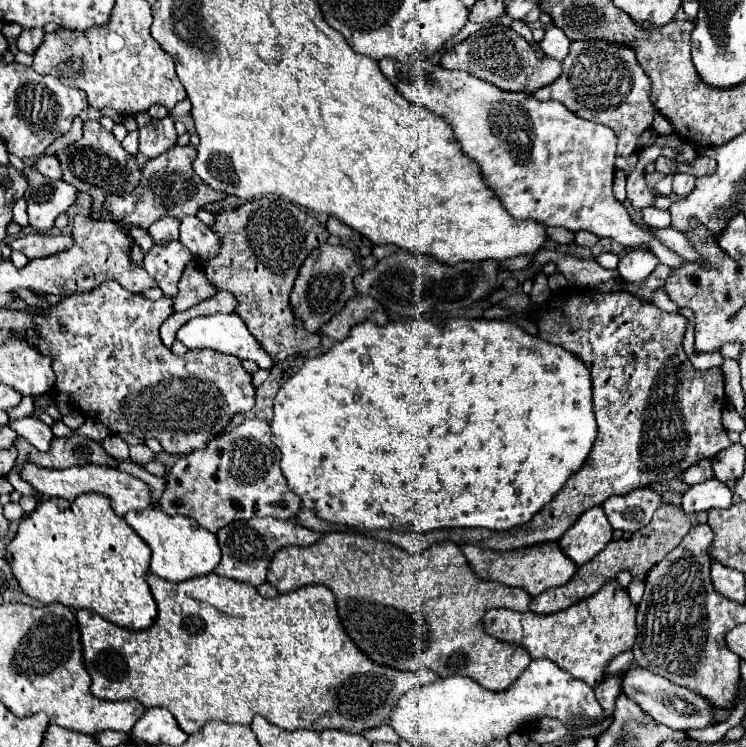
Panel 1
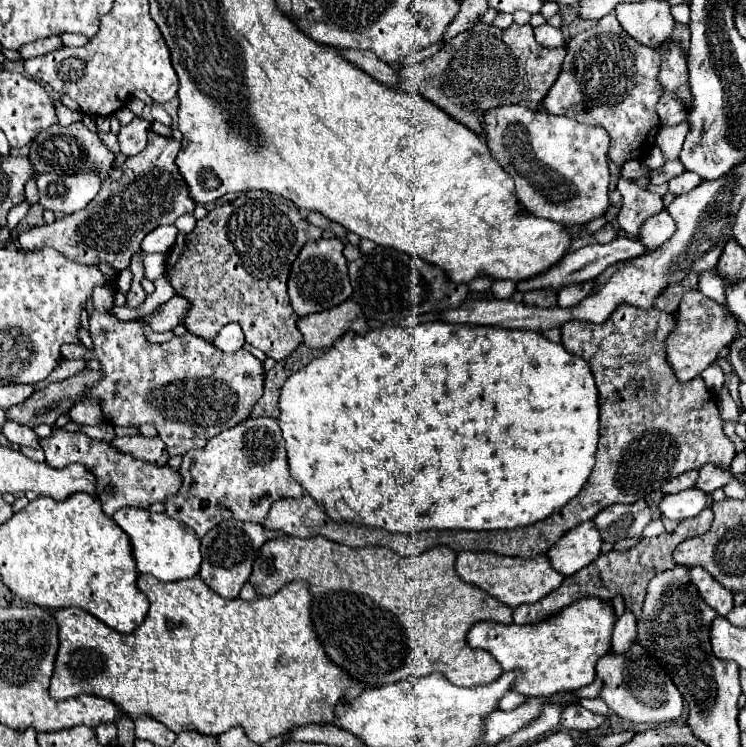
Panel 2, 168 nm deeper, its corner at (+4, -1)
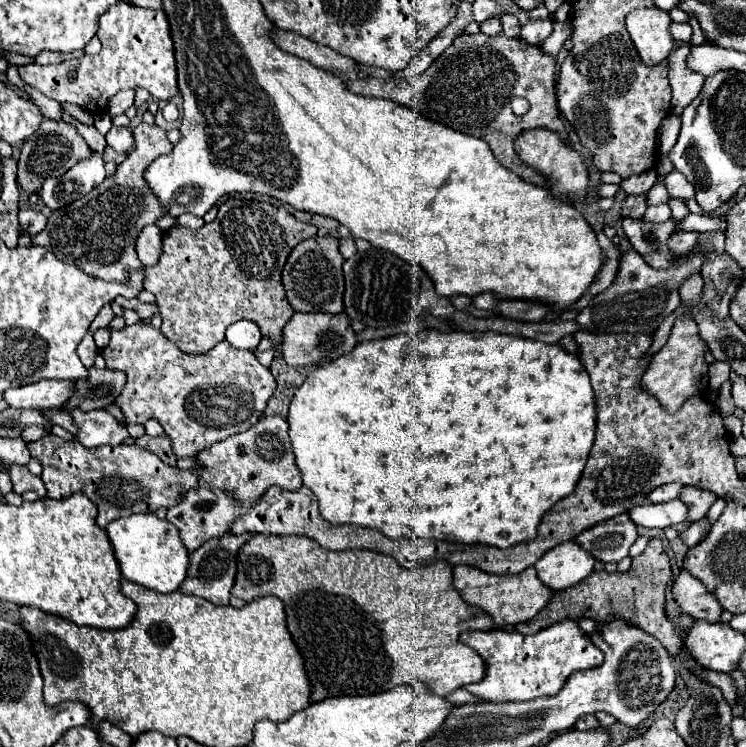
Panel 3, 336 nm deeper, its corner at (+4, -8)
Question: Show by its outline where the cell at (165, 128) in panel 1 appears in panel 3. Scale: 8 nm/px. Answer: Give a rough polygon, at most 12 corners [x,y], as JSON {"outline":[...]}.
{"outline":[[112,126],[106,142],[116,152],[130,152],[134,136],[130,128]]}

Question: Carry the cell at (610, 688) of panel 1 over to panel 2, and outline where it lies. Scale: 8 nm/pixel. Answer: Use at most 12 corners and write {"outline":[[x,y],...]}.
{"outline":[[580,704],[568,705],[560,727],[590,731],[606,717],[591,713]]}

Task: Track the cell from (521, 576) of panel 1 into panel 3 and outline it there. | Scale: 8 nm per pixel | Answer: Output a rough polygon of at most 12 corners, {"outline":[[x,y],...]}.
{"outline":[[454,566],[454,588],[496,628],[532,620],[552,598],[534,568],[496,576]]}

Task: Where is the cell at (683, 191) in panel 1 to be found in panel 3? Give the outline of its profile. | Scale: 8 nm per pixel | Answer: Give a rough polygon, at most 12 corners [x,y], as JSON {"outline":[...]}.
{"outline":[[672,170],[664,184],[672,198],[694,198],[694,186]]}

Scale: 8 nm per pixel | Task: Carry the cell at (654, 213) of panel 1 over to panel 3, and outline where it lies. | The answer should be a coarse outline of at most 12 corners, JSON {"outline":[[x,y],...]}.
{"outline":[[690,214],[678,230],[726,232],[726,216]]}

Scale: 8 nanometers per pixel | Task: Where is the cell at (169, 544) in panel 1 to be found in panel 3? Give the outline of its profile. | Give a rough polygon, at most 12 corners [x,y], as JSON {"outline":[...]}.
{"outline":[[156,514],[106,526],[120,572],[154,592],[186,578],[178,528]]}

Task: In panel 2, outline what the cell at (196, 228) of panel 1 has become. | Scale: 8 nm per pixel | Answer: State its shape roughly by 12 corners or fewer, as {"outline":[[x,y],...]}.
{"outline":[[182,215],[176,219],[178,231],[192,233],[196,227],[194,215]]}

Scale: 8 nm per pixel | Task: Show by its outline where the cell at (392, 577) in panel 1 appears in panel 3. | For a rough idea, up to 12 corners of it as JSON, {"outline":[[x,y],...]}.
{"outline":[[254,536],[236,598],[276,596],[310,700],[480,682],[492,618],[452,566]]}

